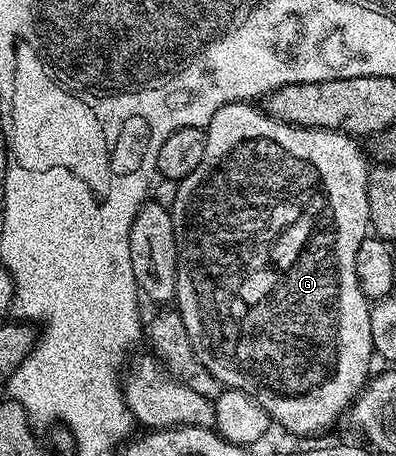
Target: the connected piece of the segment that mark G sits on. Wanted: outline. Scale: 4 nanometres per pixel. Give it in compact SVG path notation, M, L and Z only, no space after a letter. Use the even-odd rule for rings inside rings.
M244 101L224 103L221 109L217 109L205 128L207 140L201 165L197 165L189 177L178 180L177 197L169 209L179 250L174 302L179 316L185 321L185 333L189 333L189 341L193 341L197 359L201 365L205 365L205 369L209 369L209 373L213 373L213 377L217 377L217 381L223 383L224 388L240 391L256 399L268 416L274 422L276 419L285 430L295 435L315 435L318 431L329 430L342 415L344 418L345 412L367 386L372 374L371 359L375 346L369 333L371 308L369 300L357 285L355 272L357 245L368 238L371 221L367 196L369 162L359 148L358 138L346 135L343 131L295 127L267 114L262 106L254 106L257 106L254 102Z

